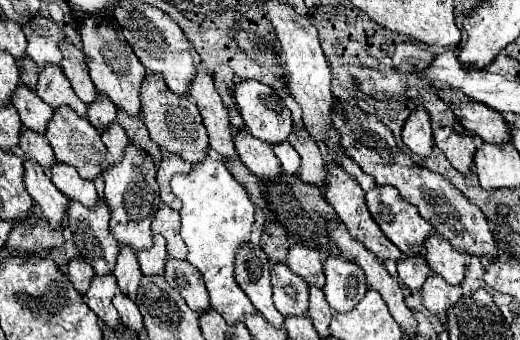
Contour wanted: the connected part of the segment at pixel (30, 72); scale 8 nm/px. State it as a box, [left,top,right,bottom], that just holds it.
[16,55,40,89]

